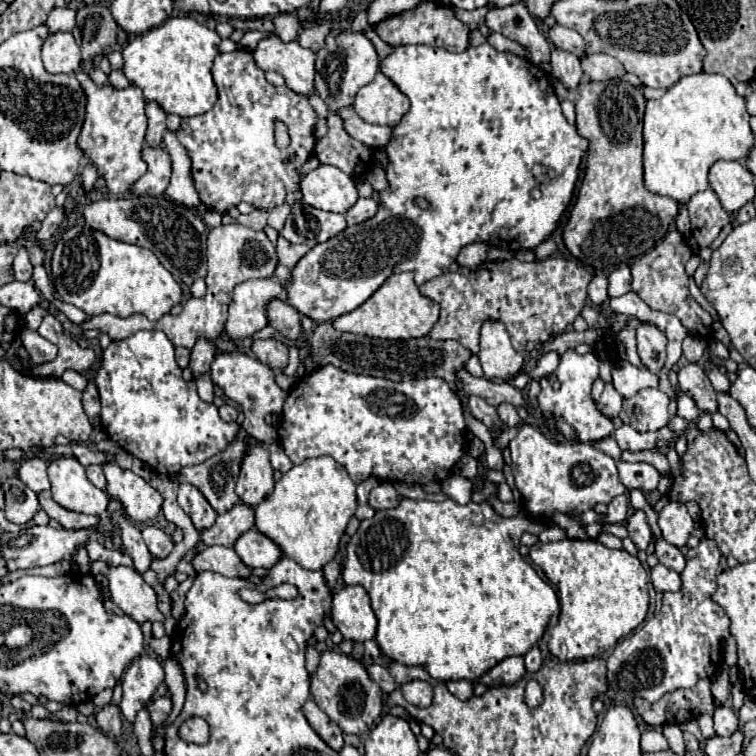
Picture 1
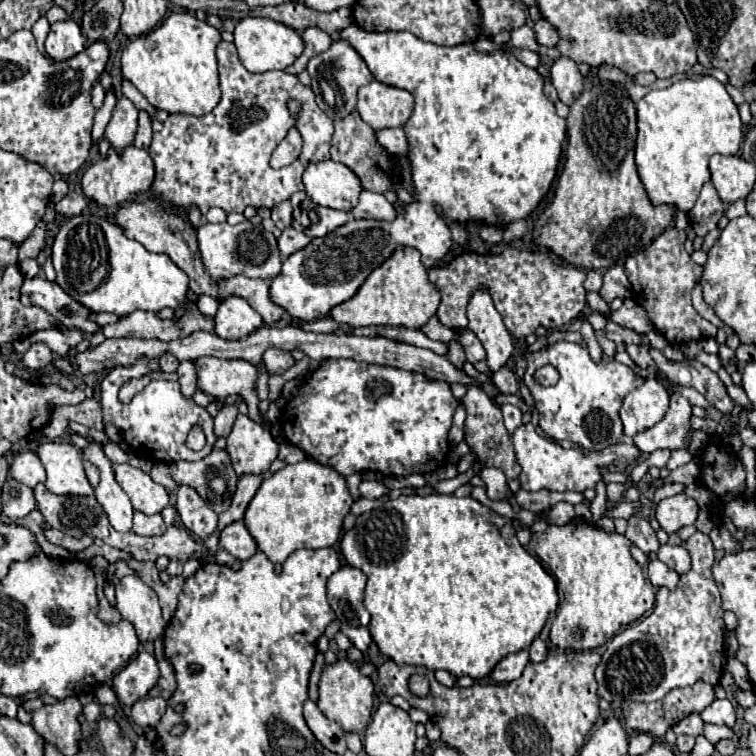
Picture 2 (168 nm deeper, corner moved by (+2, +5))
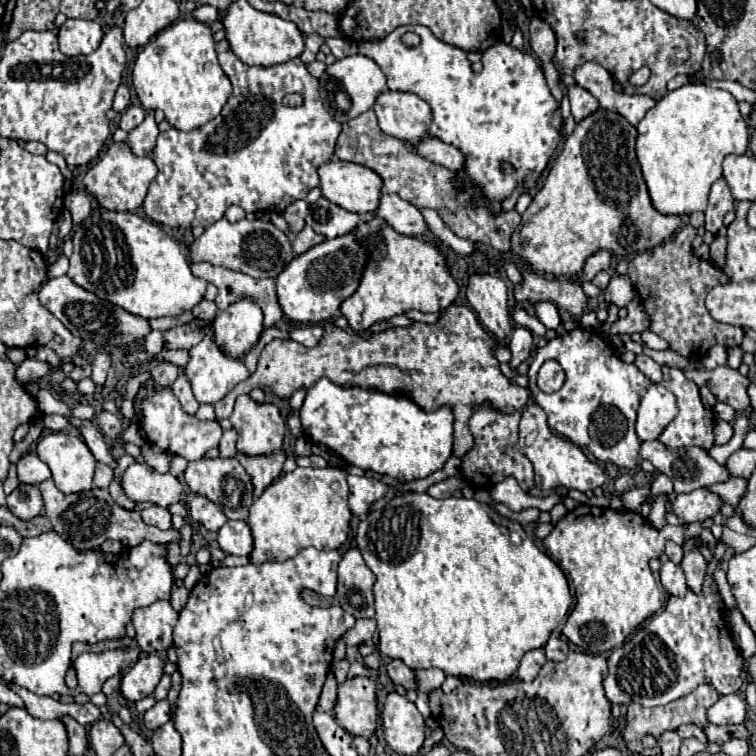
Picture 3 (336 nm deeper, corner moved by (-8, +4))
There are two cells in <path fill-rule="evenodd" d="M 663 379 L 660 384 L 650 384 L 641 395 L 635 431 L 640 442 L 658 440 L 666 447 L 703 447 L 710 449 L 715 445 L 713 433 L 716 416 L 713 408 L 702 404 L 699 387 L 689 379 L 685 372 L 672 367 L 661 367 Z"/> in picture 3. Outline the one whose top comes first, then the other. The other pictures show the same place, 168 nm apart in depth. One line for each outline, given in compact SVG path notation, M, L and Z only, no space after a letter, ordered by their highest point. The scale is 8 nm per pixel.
M667 366L661 367L661 370L663 379L660 384L674 393L679 411L675 419L668 424L666 429L663 429L658 441L666 445L666 447L673 447L673 449L693 446L710 449L715 445L713 430L716 416L715 413L713 413L713 408L707 408L702 404L698 385L696 385L692 379L689 379L685 372Z
M650 384L637 409L635 431L640 442L658 440L678 411L674 393L664 385Z

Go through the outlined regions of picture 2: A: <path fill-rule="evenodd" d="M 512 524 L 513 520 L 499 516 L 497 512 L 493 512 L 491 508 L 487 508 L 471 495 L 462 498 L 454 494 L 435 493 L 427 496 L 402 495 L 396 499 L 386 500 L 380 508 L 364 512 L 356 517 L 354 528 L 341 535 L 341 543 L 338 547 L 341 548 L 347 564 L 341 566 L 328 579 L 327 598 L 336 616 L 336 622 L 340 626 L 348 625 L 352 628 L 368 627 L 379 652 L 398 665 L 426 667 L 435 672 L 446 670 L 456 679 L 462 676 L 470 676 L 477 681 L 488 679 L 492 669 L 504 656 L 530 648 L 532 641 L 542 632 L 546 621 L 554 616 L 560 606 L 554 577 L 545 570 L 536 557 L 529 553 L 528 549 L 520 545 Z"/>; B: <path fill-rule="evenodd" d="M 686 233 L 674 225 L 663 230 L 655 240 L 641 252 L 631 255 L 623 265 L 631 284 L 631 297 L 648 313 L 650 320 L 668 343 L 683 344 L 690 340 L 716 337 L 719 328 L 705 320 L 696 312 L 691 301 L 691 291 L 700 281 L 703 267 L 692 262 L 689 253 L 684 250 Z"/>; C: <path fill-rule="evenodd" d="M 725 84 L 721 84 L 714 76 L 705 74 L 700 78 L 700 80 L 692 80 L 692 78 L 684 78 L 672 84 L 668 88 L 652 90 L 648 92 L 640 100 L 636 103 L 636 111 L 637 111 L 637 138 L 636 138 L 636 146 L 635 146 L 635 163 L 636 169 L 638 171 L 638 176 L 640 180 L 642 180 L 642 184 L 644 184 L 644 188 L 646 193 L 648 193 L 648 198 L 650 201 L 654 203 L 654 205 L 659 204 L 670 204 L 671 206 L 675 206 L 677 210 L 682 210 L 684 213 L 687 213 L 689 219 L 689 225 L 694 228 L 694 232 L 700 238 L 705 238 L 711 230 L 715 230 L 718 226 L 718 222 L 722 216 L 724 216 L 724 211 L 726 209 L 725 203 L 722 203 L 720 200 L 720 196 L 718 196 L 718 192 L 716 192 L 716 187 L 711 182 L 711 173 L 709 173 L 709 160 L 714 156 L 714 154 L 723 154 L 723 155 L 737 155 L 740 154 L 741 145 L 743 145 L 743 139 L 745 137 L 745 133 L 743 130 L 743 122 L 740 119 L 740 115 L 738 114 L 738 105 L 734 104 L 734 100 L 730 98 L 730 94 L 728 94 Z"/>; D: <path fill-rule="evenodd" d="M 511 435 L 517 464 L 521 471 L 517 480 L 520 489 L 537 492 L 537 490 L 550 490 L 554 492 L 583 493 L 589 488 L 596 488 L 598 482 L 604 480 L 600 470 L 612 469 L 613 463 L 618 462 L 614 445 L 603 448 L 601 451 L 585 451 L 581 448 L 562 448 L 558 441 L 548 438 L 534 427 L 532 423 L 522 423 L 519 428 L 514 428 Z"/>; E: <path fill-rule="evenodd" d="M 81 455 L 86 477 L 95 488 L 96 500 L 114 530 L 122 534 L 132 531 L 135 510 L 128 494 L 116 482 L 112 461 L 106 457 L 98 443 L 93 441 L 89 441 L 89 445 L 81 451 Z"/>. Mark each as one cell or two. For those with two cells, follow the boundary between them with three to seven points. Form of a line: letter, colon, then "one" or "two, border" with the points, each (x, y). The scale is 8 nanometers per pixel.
A: two, border (346, 564), (357, 567), (366, 576), (362, 603), (370, 616), (368, 626)
B: one
C: two, border (710, 181), (706, 181), (701, 186), (698, 196), (687, 213)
D: one
E: two, border (83, 459), (85, 458), (90, 461), (99, 470), (99, 481), (95, 485), (95, 489)

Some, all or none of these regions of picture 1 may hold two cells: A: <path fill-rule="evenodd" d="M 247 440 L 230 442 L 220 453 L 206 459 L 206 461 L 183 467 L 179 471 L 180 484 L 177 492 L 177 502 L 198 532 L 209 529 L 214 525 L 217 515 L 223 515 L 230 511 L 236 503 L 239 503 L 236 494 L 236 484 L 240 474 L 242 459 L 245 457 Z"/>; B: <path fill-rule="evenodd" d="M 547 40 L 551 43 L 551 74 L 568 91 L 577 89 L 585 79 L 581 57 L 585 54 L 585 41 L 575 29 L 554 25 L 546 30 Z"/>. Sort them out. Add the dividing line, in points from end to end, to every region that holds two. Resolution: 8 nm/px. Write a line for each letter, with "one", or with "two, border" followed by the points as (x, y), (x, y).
A: two, border (180, 482), (189, 482), (217, 514)
B: two, border (552, 47), (569, 51), (580, 58)

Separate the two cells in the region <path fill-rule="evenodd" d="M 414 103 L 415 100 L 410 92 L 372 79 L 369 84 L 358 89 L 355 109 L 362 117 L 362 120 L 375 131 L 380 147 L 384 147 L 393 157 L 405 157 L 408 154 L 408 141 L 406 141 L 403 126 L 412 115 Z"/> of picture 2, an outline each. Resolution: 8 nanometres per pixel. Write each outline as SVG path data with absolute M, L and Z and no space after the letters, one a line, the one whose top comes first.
M372 79L369 84L358 89L355 109L362 117L362 120L375 131L381 128L403 127L410 115L412 115L414 103L415 100L410 92Z
M403 127L377 129L375 136L380 147L384 147L393 157L405 157L408 154L408 141L406 141Z

